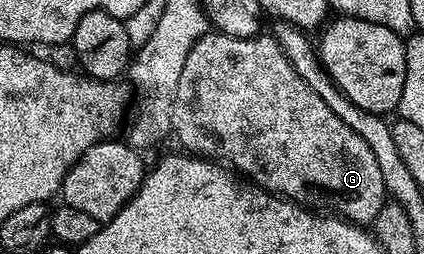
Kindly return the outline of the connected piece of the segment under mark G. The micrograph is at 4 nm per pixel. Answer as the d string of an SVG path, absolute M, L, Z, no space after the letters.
M208 32L204 38L195 41L193 48L189 48L189 57L185 59L185 68L181 68L181 80L177 80L177 92L173 96L173 138L183 145L180 147L184 151L212 160L222 159L244 179L269 194L326 208L348 222L374 223L388 193L373 148L369 148L369 144L361 140L349 124L341 121L341 116L332 112L297 72L293 72L293 64L289 64L274 37L263 37L230 38Z

